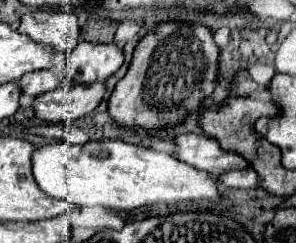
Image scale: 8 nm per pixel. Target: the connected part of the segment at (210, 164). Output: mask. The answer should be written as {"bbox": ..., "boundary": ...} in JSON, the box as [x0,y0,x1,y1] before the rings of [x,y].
{"bbox":[175,134,249,176],"boundary":[[[181,134],[175,138],[179,152],[177,158],[191,164],[197,170],[221,176],[231,170],[243,170],[249,162],[235,152],[225,152],[217,140],[205,134]]]}

